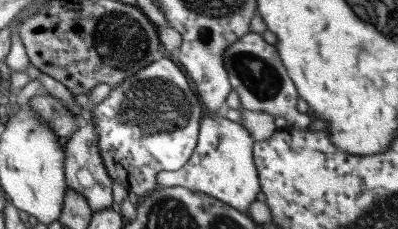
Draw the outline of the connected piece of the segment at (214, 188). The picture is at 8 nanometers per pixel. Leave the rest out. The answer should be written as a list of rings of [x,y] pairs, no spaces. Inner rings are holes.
[[[224,114],[203,115],[195,148],[187,162],[175,171],[156,174],[156,184],[161,187],[182,186],[202,192],[224,202],[240,213],[248,212],[249,204],[260,191],[255,163],[252,158],[254,138],[239,122],[231,121]]]

